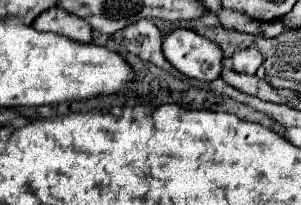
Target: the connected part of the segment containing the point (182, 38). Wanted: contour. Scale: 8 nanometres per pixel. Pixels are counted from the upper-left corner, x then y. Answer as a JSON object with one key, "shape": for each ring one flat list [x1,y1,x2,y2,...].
{"shape":[[177,29,165,35,163,53,177,71,191,79,215,81,223,69,221,47,189,29]]}

